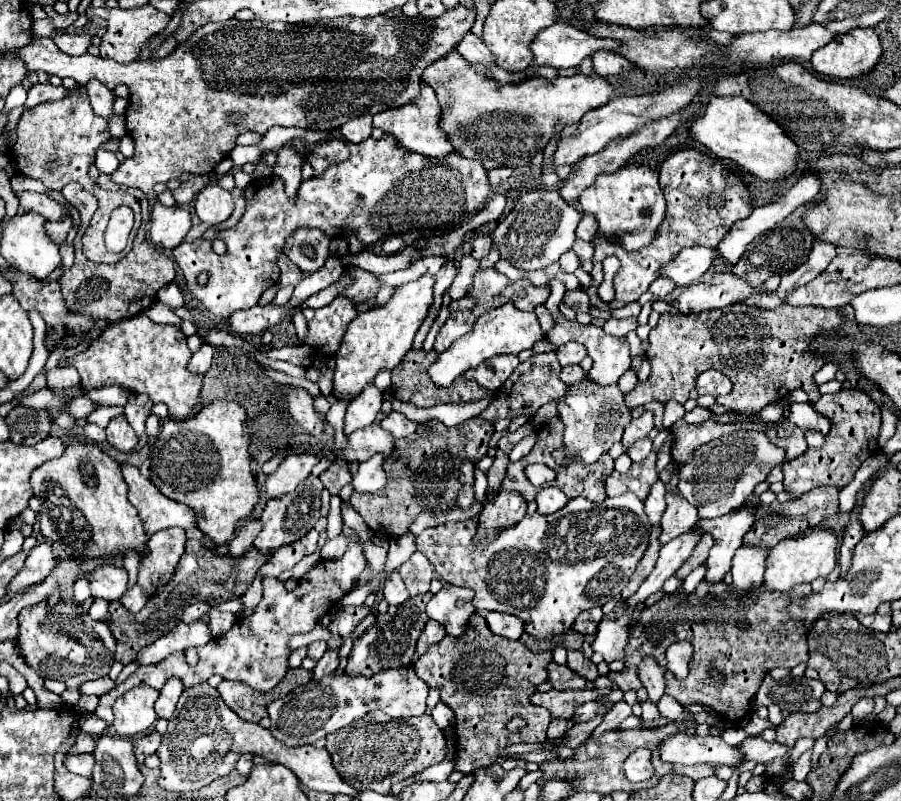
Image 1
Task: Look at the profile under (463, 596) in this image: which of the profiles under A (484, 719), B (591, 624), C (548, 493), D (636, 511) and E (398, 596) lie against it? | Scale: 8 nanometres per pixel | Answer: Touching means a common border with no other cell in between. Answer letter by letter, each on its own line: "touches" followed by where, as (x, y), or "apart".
A: touches (461, 634)
B: apart
C: apart
D: touches (464, 587)
E: apart

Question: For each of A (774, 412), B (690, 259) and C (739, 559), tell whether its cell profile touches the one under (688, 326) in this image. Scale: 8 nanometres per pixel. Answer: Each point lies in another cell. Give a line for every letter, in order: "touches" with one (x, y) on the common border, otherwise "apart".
A: touches (770, 403)
B: apart
C: apart

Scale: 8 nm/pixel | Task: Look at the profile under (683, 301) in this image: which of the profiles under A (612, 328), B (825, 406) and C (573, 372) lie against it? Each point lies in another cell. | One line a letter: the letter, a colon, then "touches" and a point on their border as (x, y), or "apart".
A: apart
B: apart
C: apart

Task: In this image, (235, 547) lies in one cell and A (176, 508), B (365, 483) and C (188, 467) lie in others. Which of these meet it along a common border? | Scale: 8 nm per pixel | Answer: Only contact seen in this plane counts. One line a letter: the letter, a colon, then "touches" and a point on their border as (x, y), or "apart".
A: apart
B: apart
C: touches (237, 526)

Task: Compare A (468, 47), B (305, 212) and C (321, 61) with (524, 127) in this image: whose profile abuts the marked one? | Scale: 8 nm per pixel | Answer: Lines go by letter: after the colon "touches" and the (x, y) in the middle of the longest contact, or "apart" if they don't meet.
A: touches (464, 57)
B: touches (471, 158)
C: touches (433, 62)

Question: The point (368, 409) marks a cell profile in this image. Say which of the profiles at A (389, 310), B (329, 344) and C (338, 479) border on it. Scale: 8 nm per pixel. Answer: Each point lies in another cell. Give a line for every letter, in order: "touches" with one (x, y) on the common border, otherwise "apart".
A: touches (361, 390)
B: apart
C: apart

